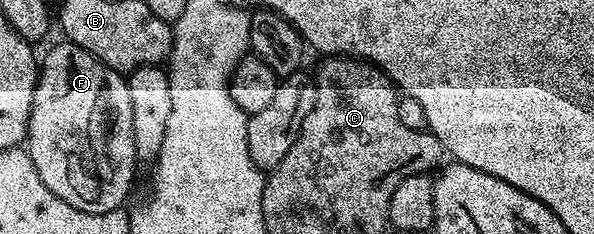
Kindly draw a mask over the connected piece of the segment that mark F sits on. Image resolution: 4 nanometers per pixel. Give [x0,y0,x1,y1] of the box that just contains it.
[25,40,138,213]

